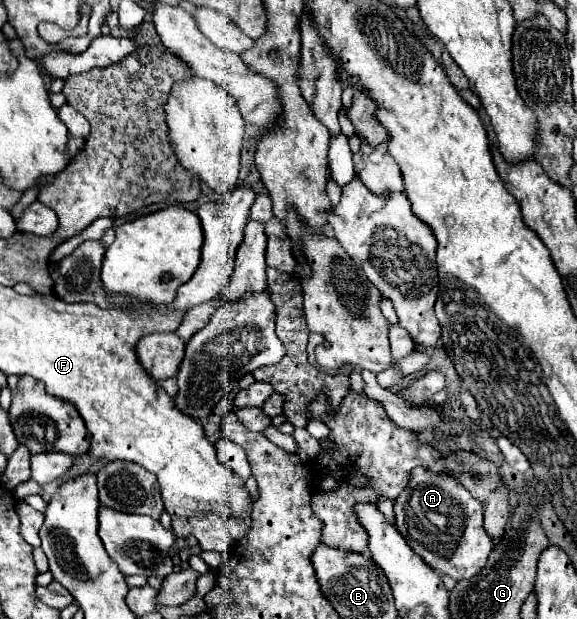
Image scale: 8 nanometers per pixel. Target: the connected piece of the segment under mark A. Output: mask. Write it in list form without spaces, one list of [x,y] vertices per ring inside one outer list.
[[[415,467],[409,483],[393,503],[395,525],[409,547],[435,571],[441,571],[457,581],[471,579],[493,549],[493,539],[483,527],[483,505],[449,473],[435,473],[427,467]]]

